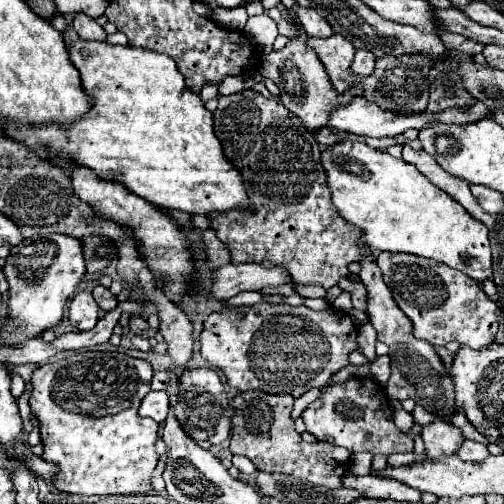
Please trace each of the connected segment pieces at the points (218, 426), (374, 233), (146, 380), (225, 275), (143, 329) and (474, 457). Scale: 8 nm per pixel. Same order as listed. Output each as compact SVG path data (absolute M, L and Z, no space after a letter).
M190 368L180 372L180 396L176 404L178 422L194 440L208 440L220 444L230 436L230 404L220 376L212 368Z
M336 142L322 150L322 166L326 172L326 182L332 192L332 204L338 214L358 226L366 236L364 242L370 250L388 250L388 252L408 252L416 256L426 256L436 262L448 264L450 268L462 270L470 278L482 282L492 276L492 256L488 228L482 222L476 222L458 202L454 202L444 190L438 190L422 172L412 164L398 160L386 152L374 150L364 142Z
M74 352L68 358L58 358L56 362L48 362L44 366L40 366L34 374L32 374L32 396L30 396L30 408L34 410L38 424L40 424L40 434L42 434L42 446L44 446L44 460L56 462L60 466L58 470L58 480L56 480L56 488L62 492L70 492L70 494L82 494L82 496L94 496L94 494L148 494L150 488L150 476L158 464L158 454L154 450L154 442L158 440L158 422L150 420L150 418L142 418L138 416L138 406L144 398L146 392L150 392L150 380L152 380L152 366L150 362L144 362L140 358L132 358L120 352Z
M226 264L214 272L212 298L230 300L246 290L262 290L268 286L282 286L292 282L290 274L282 266L266 268L262 264Z
M132 316L130 318L130 330L132 330L132 334L142 336L142 334L150 332L150 324L144 318L140 318L140 316Z
M464 440L460 450L458 450L458 458L464 462L484 462L490 456L488 448L480 442L472 442L472 440Z

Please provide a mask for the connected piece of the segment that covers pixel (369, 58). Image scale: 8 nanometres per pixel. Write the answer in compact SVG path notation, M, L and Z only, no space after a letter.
M356 50L356 58L352 62L352 72L360 74L360 76L368 76L374 72L374 54L370 54L368 50Z

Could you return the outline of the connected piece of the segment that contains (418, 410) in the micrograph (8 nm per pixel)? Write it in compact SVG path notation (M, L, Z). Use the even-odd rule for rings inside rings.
M419 404L416 405L412 415L414 422L420 424L421 426L429 424L431 419L435 419L436 417L433 413L424 410L424 408L422 408Z

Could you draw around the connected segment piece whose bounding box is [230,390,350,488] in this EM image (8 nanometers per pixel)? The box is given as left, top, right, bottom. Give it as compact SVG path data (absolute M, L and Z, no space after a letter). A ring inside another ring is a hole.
M260 390L238 392L232 400L234 416L232 416L232 436L230 436L230 452L242 454L254 462L258 470L264 472L284 472L316 486L340 488L342 478L348 474L350 452L346 448L326 444L326 442L304 442L294 428L294 420L290 416L290 396L288 394L266 394Z

